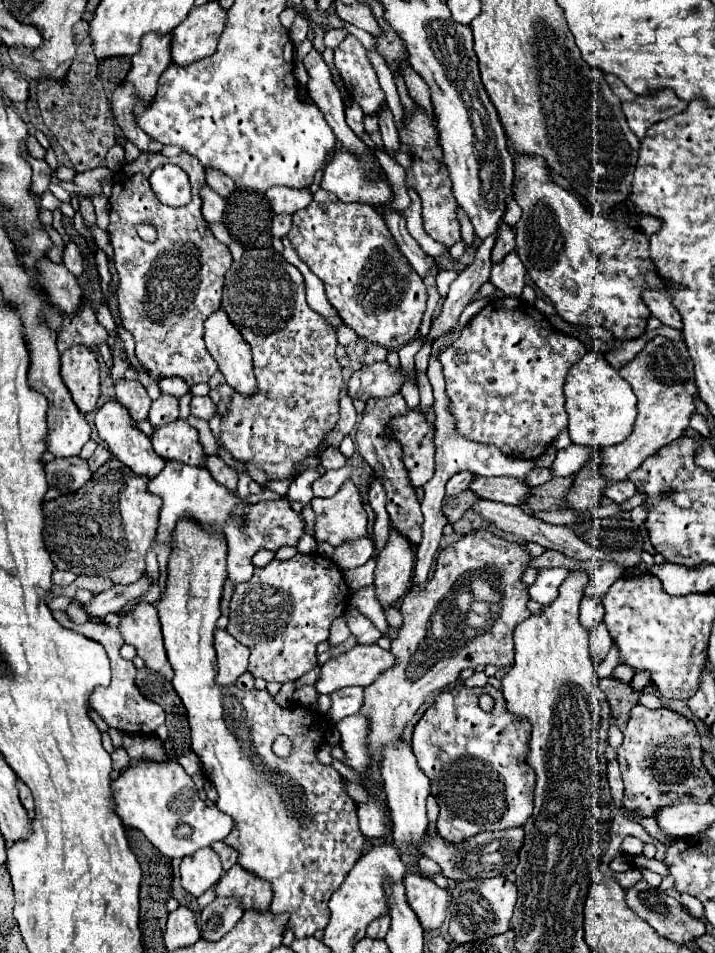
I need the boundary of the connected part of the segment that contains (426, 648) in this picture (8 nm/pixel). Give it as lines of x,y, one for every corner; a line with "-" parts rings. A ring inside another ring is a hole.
474,530
462,540
450,544
440,550
438,566
434,578
430,578
424,588
412,584
410,590
400,598
398,610
404,618
404,624
398,628
398,636
392,640
392,654
396,656
396,666
384,670
374,684
364,688
364,704
360,708
360,716
368,720
368,780
376,780
384,784
380,778
380,764
386,744
400,742
408,720
416,714
416,710
424,704
424,700
432,692
444,690
452,684
464,668
476,668
478,664
494,664
494,666
510,666
514,662
514,642
512,632
520,620
530,616
526,608
528,588
520,582
522,572
526,570
526,562
530,560
528,552
522,544
514,544
498,538
488,530

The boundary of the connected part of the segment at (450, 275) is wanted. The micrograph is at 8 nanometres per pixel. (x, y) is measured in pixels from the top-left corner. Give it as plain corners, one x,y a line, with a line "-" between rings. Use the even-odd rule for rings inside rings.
440,270
438,272
436,286
438,286
438,292
440,292
442,298
448,294
448,286
456,280
456,276
458,276
458,272
454,272
454,270

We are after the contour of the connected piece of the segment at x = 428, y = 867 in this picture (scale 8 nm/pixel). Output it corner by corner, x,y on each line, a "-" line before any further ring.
425,856
420,859
419,868
429,879
432,879
432,875
441,873
438,864

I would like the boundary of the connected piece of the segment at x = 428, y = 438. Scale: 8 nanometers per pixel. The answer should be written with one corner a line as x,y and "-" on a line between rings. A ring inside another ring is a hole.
408,410
404,416
396,416
390,424
396,438
402,442
402,462
408,470
410,484
424,486
434,476
434,438
432,428
426,424
420,410

